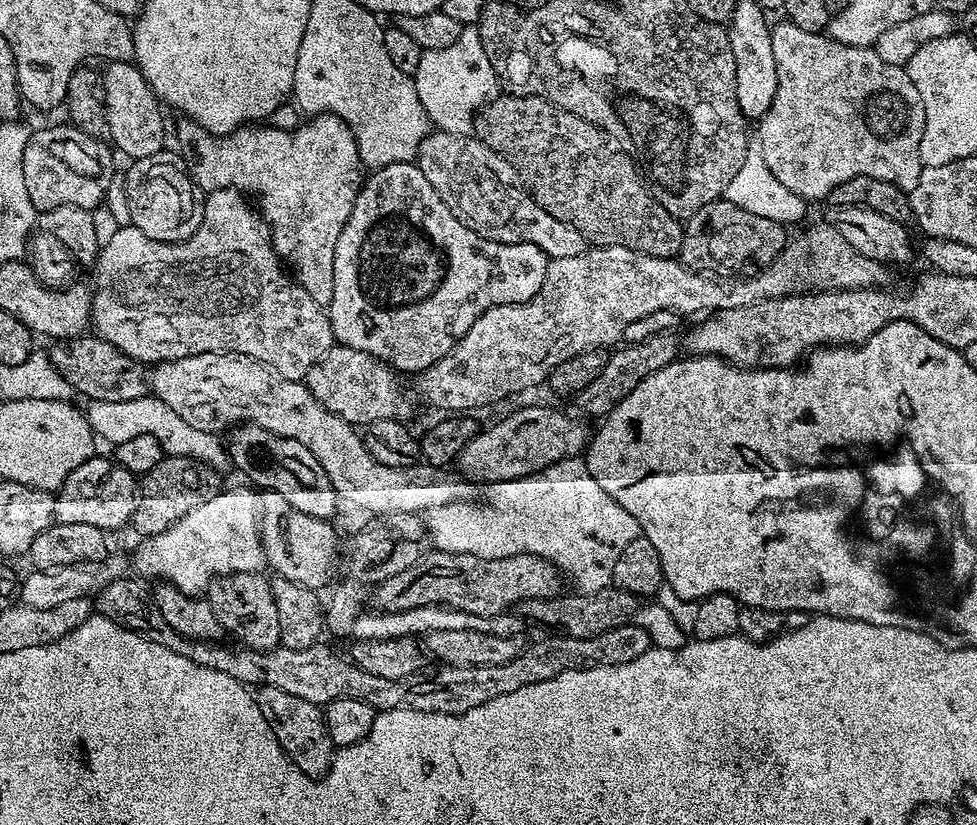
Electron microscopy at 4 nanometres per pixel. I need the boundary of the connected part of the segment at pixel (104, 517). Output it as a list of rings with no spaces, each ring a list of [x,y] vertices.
[[[94,454],[82,466],[70,470],[66,482],[56,489],[54,514],[61,524],[78,526],[98,526],[105,530],[128,528],[132,515],[136,512],[138,499],[138,480],[130,470],[117,464],[115,459],[108,460],[100,454]]]

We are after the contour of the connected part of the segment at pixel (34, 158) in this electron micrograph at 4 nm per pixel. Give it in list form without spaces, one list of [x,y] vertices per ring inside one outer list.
[[[64,124],[44,128],[41,132],[33,131],[26,144],[23,173],[30,202],[36,207],[37,213],[54,210],[58,206],[96,210],[99,204],[101,207],[105,203],[108,187],[114,183],[113,149],[107,143],[90,138],[77,128]]]

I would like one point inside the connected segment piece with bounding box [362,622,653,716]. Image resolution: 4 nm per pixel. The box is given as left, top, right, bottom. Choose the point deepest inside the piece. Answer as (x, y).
(452, 690)

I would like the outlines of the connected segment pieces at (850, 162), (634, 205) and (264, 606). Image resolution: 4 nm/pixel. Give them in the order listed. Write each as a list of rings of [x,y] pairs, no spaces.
[[[781,22],[772,28],[774,66],[778,66],[778,90],[770,110],[758,122],[762,158],[770,173],[805,202],[823,201],[850,178],[882,178],[911,193],[920,177],[922,130],[926,130],[926,109],[918,89],[898,65],[882,62],[875,47],[859,48],[840,44],[818,32],[798,30]]]
[[[500,94],[497,95],[495,100],[491,100],[489,104],[484,105],[476,113],[474,135],[483,144],[490,146],[490,150],[494,150],[502,158],[506,158],[506,162],[510,162],[510,166],[514,166],[514,170],[520,175],[520,181],[524,183],[524,187],[527,188],[529,194],[536,199],[536,204],[542,206],[542,210],[546,210],[546,214],[554,214],[554,218],[558,218],[562,222],[574,226],[574,230],[578,230],[589,245],[602,248],[606,246],[626,246],[630,250],[641,252],[647,256],[666,256],[669,258],[675,257],[679,253],[682,242],[684,241],[684,224],[677,220],[676,217],[670,215],[660,205],[655,196],[652,195],[651,187],[646,183],[645,177],[642,175],[636,161],[631,160],[620,149],[619,144],[603,128],[594,126],[590,122],[586,122],[582,118],[570,114],[564,108],[560,108],[556,104],[551,104],[546,98]]]
[[[263,571],[239,572],[233,576],[217,576],[208,585],[206,598],[218,614],[218,622],[222,622],[225,633],[233,636],[245,648],[253,648],[255,652],[265,652],[271,648],[281,647],[278,630],[278,606],[274,606],[271,579]]]

